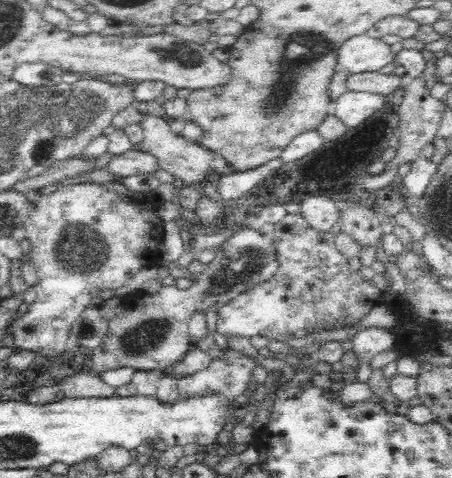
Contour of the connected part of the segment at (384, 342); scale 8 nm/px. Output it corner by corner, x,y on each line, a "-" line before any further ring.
366,328
353,336
353,349
355,356
361,361
357,369
357,380
367,384
371,377
370,362
374,356
385,351
393,350
393,339
382,328

